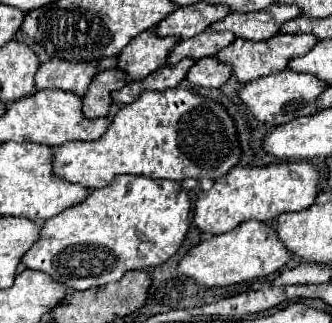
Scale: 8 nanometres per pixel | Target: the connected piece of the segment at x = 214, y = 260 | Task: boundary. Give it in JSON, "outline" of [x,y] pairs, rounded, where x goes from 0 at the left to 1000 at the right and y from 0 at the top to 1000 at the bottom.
{"outline":[[[744,681],[684,724],[636,731],[575,768],[575,780],[545,805],[539,842],[587,861],[611,885],[702,885],[726,873],[750,873],[768,861],[798,861],[834,836],[846,836],[883,786],[858,768],[858,755],[834,737],[822,693]]]}

